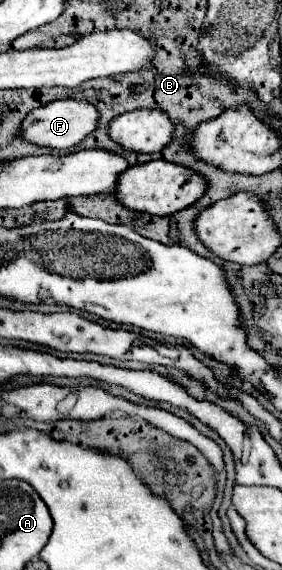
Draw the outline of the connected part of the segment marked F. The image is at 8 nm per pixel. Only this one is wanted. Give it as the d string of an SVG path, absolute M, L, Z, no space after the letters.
M55 100L47 106L41 106L33 112L27 114L23 120L23 138L37 144L37 146L47 146L47 148L57 148L57 150L67 150L75 144L79 144L89 132L93 132L99 124L99 110L85 100Z

